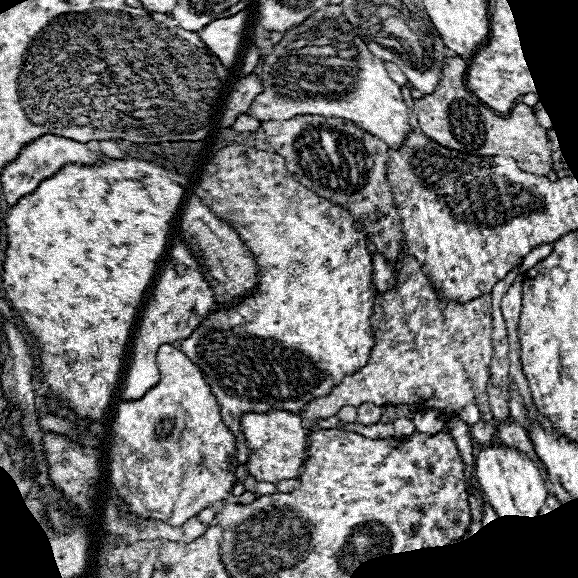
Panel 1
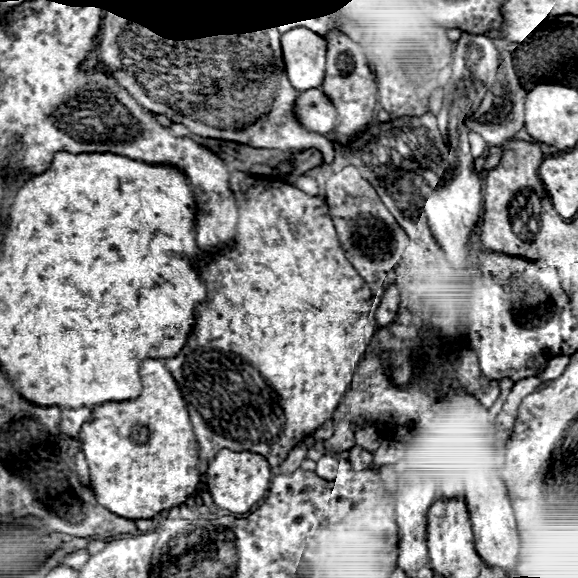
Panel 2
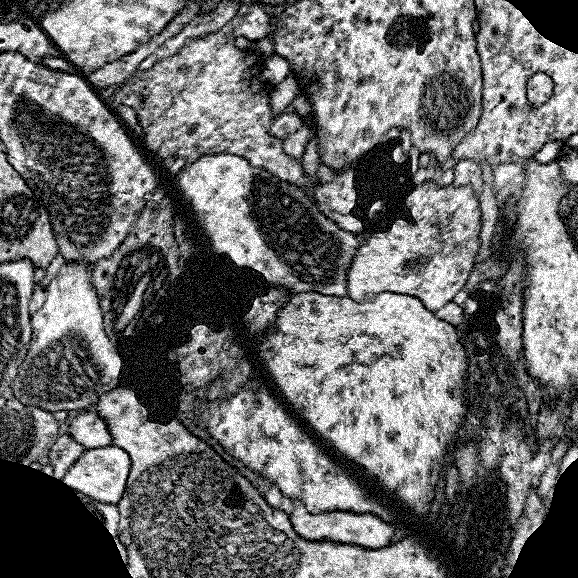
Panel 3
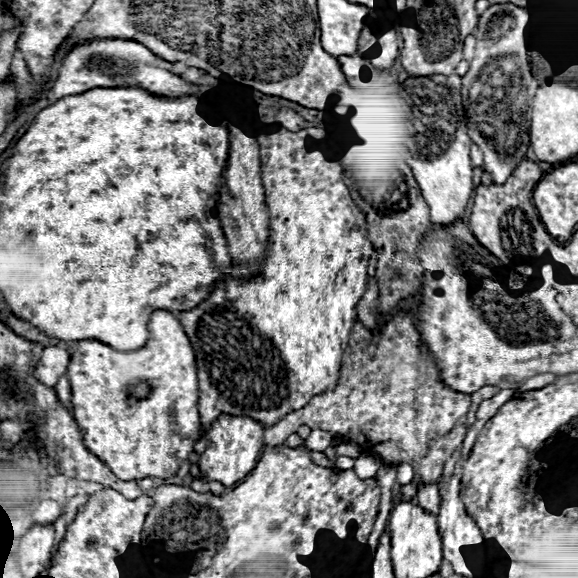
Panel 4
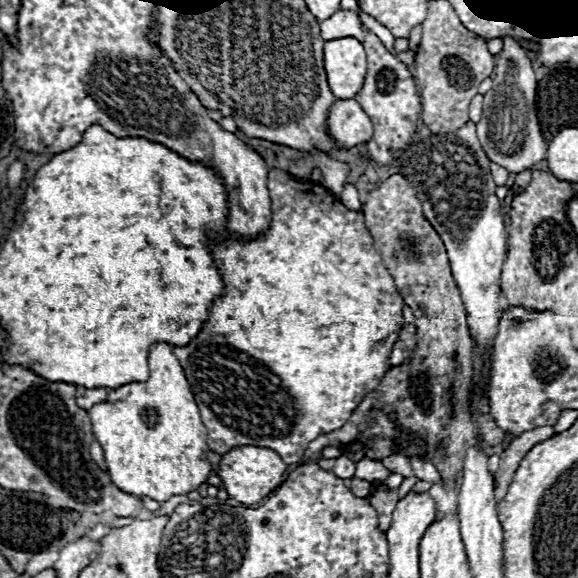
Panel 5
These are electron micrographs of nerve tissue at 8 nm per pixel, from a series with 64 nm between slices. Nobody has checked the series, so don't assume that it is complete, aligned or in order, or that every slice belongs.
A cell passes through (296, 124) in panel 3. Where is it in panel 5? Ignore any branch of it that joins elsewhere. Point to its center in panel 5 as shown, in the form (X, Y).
(344, 469)

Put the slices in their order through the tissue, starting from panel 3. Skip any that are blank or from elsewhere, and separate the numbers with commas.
3, 1, 4, 2, 5

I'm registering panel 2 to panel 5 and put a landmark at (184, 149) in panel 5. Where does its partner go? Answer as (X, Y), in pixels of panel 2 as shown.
(142, 161)

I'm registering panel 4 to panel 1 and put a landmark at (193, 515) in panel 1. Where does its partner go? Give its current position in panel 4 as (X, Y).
(139, 479)

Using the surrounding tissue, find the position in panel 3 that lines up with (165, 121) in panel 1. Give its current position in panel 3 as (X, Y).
(213, 475)

